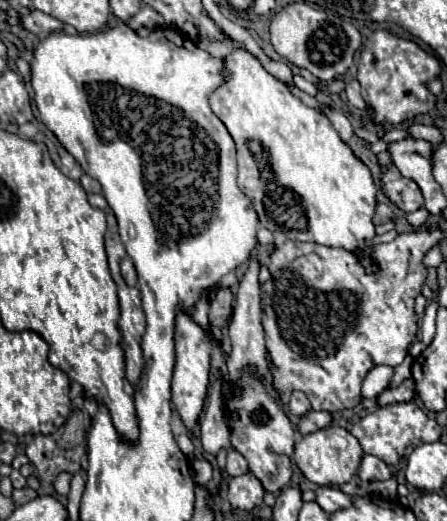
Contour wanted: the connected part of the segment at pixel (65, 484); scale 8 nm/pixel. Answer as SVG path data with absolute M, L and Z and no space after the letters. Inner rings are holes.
M62 472L62 474L56 478L54 488L56 488L56 492L58 492L60 496L68 496L68 492L70 492L70 480L72 480L72 474L68 474L68 472Z

